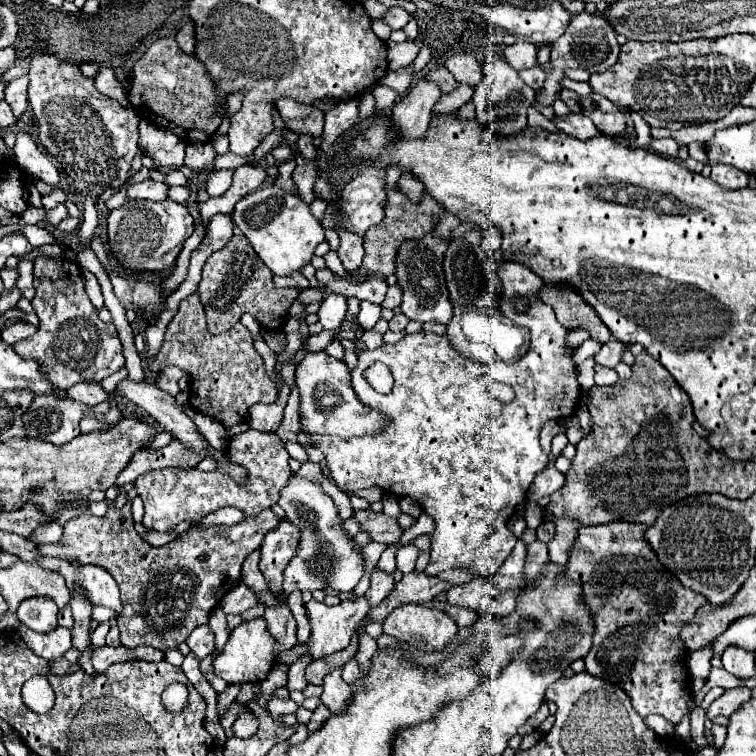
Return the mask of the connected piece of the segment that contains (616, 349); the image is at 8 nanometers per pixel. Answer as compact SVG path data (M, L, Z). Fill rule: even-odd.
M611 340L607 344L601 346L601 350L593 356L593 360L601 366L607 366L607 368L615 368L621 360L621 350L623 350L623 342L619 340Z

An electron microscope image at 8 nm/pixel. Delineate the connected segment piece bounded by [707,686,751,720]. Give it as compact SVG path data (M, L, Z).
M737 686L731 690L725 690L723 696L719 696L707 710L707 718L715 718L715 716L731 716L737 708L741 708L741 704L745 704L751 698L751 690L747 686Z

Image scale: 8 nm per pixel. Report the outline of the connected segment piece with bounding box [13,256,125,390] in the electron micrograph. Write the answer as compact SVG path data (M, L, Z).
M35 258L35 298L33 308L39 316L35 336L13 344L15 352L23 358L33 358L41 364L43 374L61 390L77 382L101 382L125 366L123 344L117 328L97 316L83 290L81 268L69 258Z

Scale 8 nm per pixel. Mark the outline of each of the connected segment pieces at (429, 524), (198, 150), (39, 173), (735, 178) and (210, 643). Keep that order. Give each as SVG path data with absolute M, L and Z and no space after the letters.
M423 512L423 514L415 520L415 524L413 524L409 530L405 530L405 534L401 536L399 544L405 546L405 544L409 544L413 538L417 538L419 534L429 534L431 530L435 530L435 520L431 520L431 516L427 516L427 514Z
M211 142L207 144L187 144L187 156L185 164L193 170L213 170L215 160L215 148Z
M21 130L17 134L17 142L13 146L13 156L25 174L37 176L43 182L49 182L53 186L59 184L59 170L57 170L53 158L37 144L37 140L31 136L31 132Z
M715 164L711 170L711 180L717 182L723 188L745 188L747 186L747 174L743 170L737 170L733 166Z
M209 624L205 626L199 626L195 632L191 632L191 636L187 638L187 646L201 658L205 658L207 654L213 652L213 646L215 646L215 636L213 636L213 630L209 628Z

